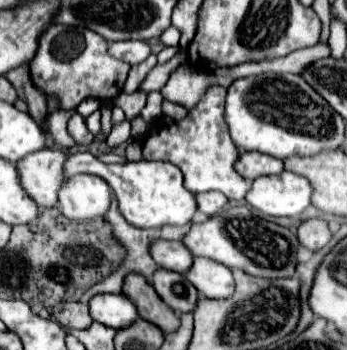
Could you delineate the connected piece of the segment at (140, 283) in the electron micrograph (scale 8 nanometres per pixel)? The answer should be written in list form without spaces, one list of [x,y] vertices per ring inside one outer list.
[[[128,275],[124,281],[124,295],[134,301],[142,319],[158,325],[164,333],[174,333],[180,327],[180,317],[158,297],[154,287],[142,275]]]

